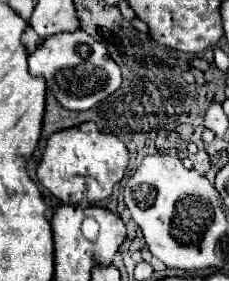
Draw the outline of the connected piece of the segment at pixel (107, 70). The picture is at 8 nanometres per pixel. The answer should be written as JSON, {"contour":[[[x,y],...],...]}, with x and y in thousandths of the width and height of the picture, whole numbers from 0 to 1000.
{"contour":[[[354,103],[205,132],[127,196],[118,224],[127,260],[188,274],[205,288],[205,317],[301,395],[380,395],[528,310],[528,246],[476,203],[467,167]]]}

